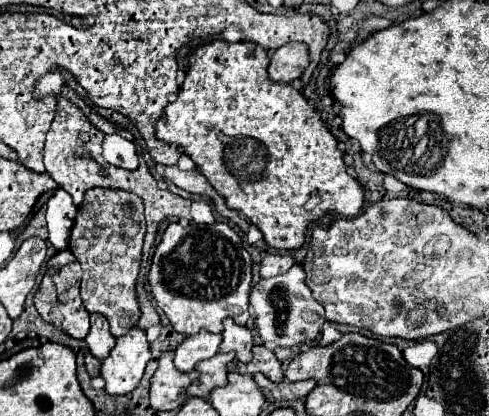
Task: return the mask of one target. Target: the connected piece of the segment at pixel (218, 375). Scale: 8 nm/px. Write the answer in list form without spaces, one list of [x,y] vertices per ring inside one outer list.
[[[217,352],[213,358],[203,360],[195,366],[195,370],[199,372],[199,378],[187,388],[189,396],[201,396],[207,398],[209,392],[217,386],[225,386],[227,384],[227,364],[235,358],[235,352]]]

